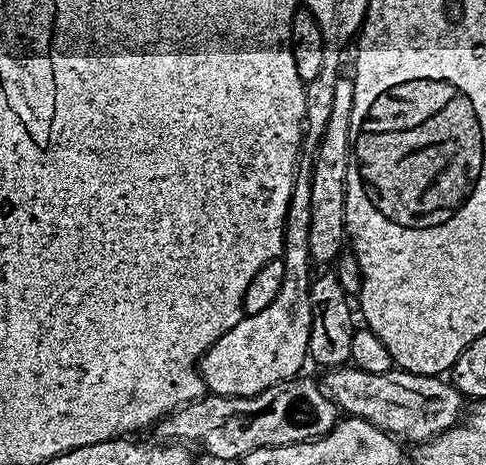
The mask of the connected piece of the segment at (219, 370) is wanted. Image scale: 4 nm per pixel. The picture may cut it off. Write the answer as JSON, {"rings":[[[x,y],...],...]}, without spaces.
{"rings":[[[327,69],[320,73],[316,81],[306,84],[306,122],[304,124],[304,134],[302,137],[302,154],[297,156],[298,175],[294,179],[292,197],[286,201],[288,213],[286,214],[286,224],[284,225],[284,241],[280,248],[280,258],[284,265],[284,281],[264,309],[255,315],[243,314],[234,327],[228,329],[206,350],[200,364],[200,374],[202,380],[206,382],[207,392],[216,395],[231,395],[232,397],[252,397],[256,393],[264,393],[277,383],[283,383],[286,379],[293,379],[299,374],[298,371],[305,363],[308,363],[310,350],[308,349],[308,337],[312,329],[312,317],[315,306],[310,301],[310,281],[312,278],[312,260],[308,249],[308,229],[312,229],[312,173],[314,172],[314,155],[318,151],[318,145],[324,137],[324,129],[328,125],[328,116],[332,114],[332,93],[334,92],[335,72]]]}

